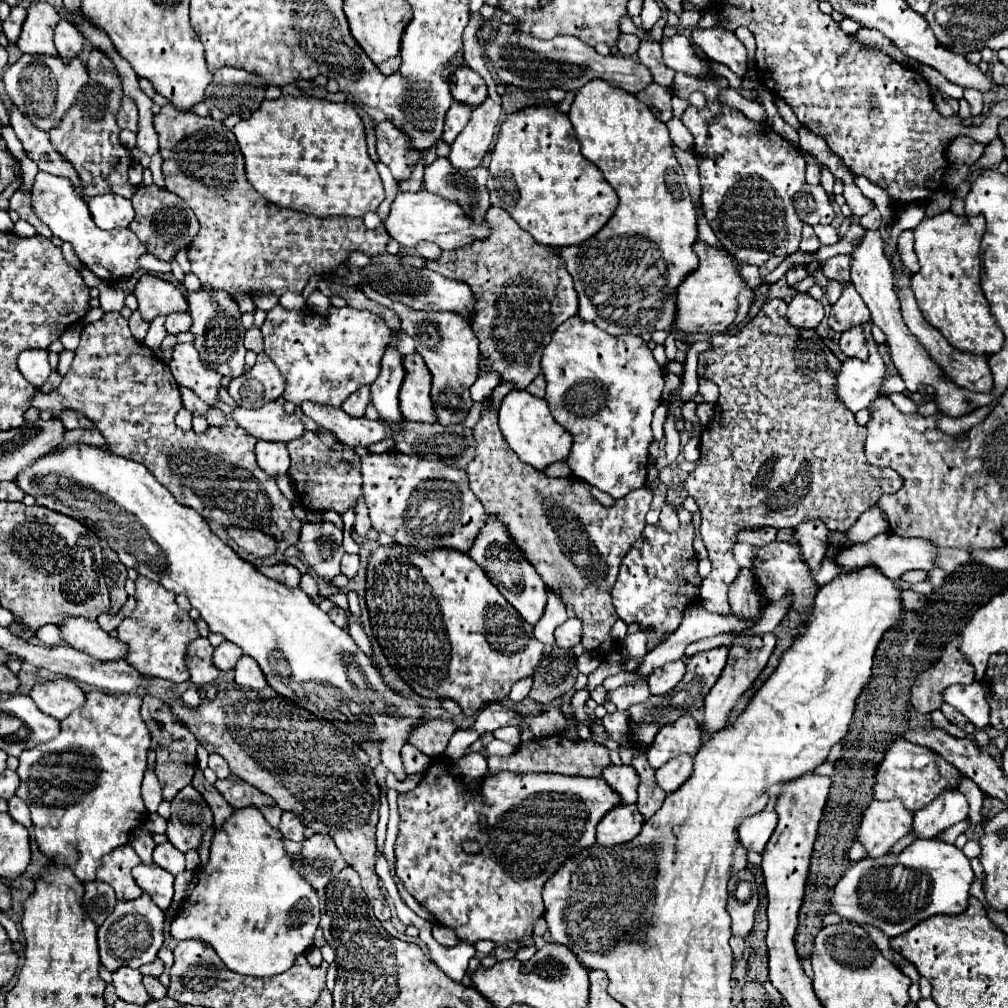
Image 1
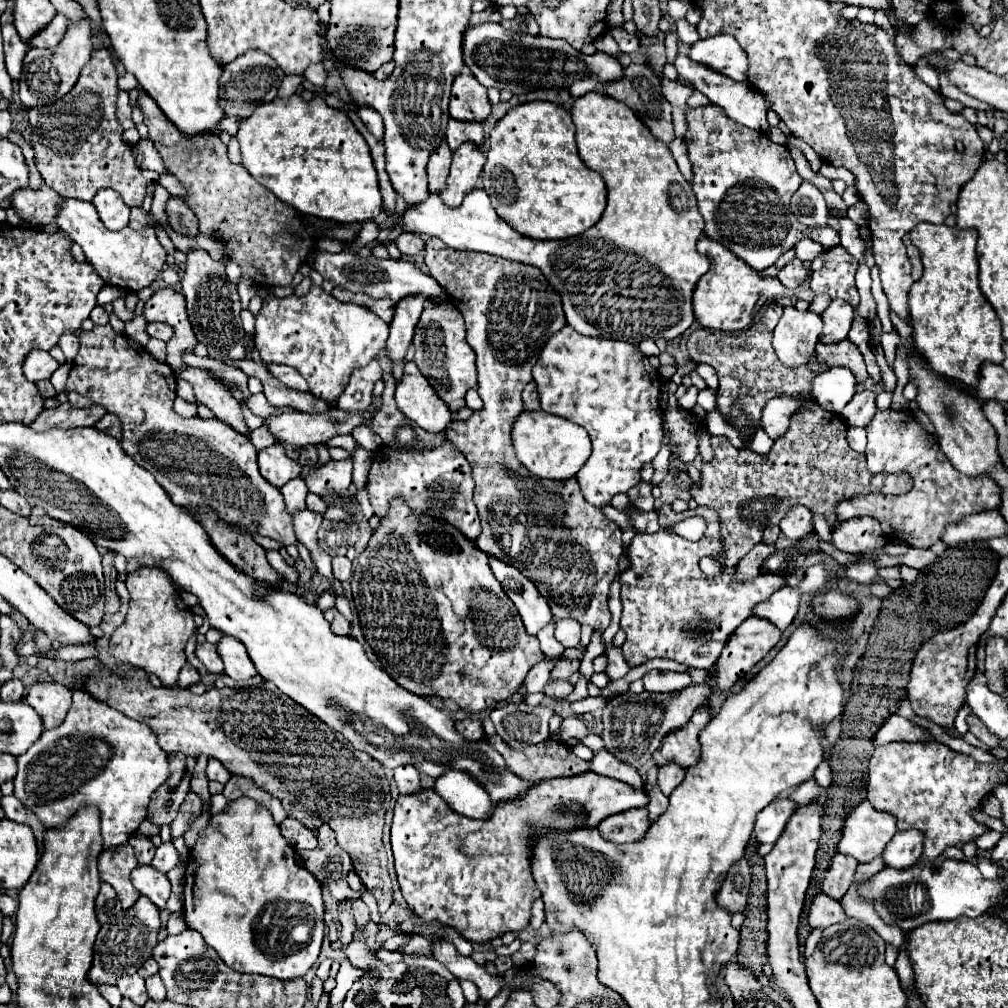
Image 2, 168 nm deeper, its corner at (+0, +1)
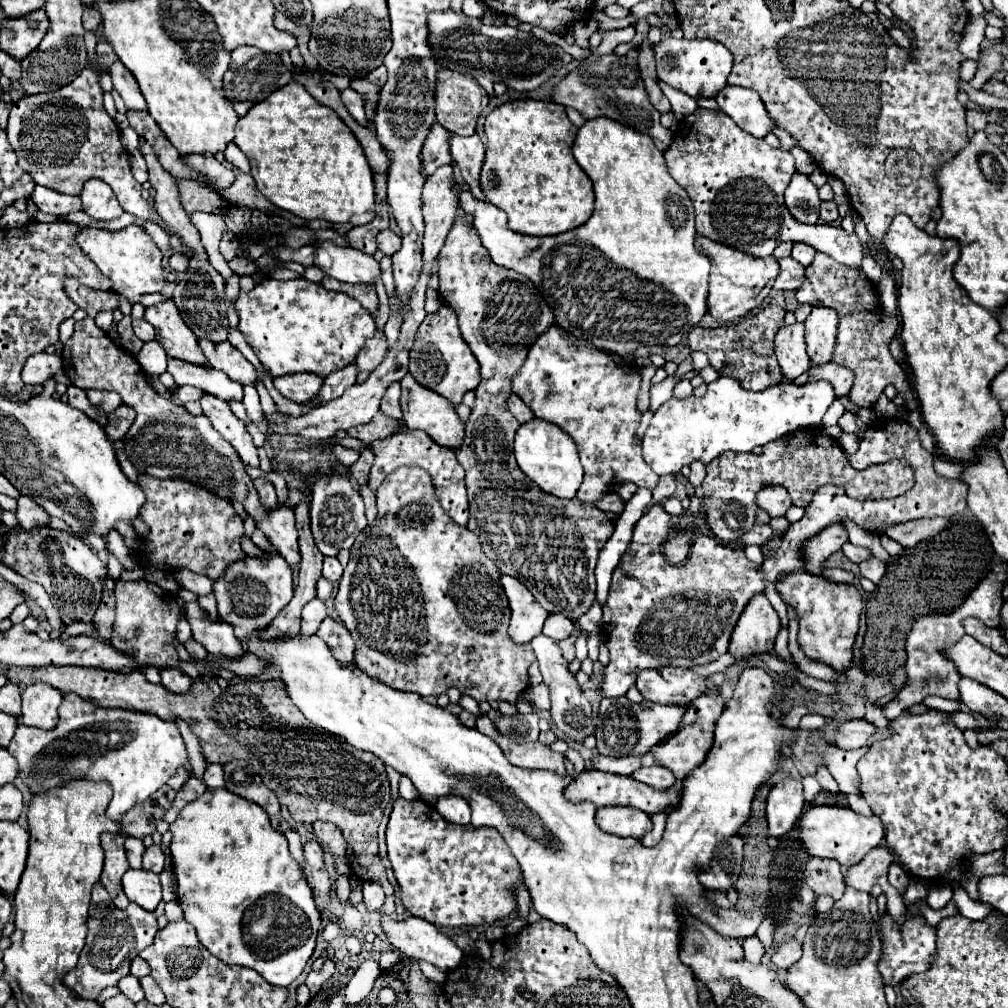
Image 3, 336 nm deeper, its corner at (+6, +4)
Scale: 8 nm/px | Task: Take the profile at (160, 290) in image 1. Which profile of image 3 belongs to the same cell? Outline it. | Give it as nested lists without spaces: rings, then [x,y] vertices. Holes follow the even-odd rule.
[[[164,299],[158,305],[148,307],[144,319],[154,325],[156,341],[162,345],[168,357],[208,365],[208,361],[204,361],[204,355],[200,353],[196,335],[192,333],[192,329],[188,329],[188,325],[184,325],[180,311],[176,309],[172,299]]]

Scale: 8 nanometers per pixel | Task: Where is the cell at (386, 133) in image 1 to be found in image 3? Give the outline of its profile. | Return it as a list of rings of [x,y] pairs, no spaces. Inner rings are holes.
[[[344,89],[344,91],[342,91],[342,101],[344,101],[346,109],[350,111],[350,115],[352,115],[360,125],[368,125],[368,119],[366,119],[366,113],[364,113],[364,99],[362,99],[362,95],[358,95],[358,93],[352,91],[352,89]]]

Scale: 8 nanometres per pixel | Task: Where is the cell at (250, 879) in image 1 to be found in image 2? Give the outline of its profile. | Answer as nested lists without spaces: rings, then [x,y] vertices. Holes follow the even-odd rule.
[[[252,798],[228,802],[226,808],[220,814],[210,816],[208,826],[200,830],[186,866],[184,918],[188,928],[198,930],[206,944],[210,944],[232,970],[280,980],[304,976],[316,962],[324,938],[324,902],[320,884],[306,868],[298,866],[294,848],[280,834],[268,808],[262,808]]]

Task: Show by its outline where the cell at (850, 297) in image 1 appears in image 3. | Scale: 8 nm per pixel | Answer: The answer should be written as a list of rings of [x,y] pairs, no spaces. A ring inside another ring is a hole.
[[[814,307],[806,325],[806,345],[810,363],[824,363],[832,359],[832,351],[836,345],[836,333],[838,333],[838,313],[830,307]]]

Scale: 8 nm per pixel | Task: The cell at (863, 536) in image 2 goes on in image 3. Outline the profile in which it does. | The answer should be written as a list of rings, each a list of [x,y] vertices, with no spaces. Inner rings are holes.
[[[842,523],[830,525],[828,529],[818,533],[816,537],[812,537],[812,541],[808,541],[808,545],[804,545],[804,557],[808,557],[808,565],[804,569],[820,575],[822,561],[828,559],[832,553],[840,551],[846,541],[848,541],[848,531]]]

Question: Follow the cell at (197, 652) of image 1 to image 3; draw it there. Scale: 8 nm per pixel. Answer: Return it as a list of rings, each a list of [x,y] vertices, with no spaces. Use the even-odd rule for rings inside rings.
[[[162,669],[160,675],[162,675],[162,685],[172,693],[186,693],[194,683],[194,679],[180,669]]]

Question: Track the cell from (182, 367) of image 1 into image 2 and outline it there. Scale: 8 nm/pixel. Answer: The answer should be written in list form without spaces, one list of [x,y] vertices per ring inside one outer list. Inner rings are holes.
[[[188,366],[180,372],[180,378],[188,380],[192,384],[196,400],[200,404],[204,404],[206,408],[210,408],[214,418],[222,420],[236,432],[242,432],[242,436],[250,438],[250,428],[246,426],[246,422],[242,418],[240,404],[232,398],[232,394],[218,380],[214,380],[214,376],[208,370]]]

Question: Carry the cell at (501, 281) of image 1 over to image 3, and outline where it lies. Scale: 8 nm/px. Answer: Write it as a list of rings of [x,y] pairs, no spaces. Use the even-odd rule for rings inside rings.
[[[456,217],[454,227],[450,229],[436,261],[440,279],[438,293],[444,303],[456,311],[462,337],[482,369],[482,381],[476,387],[476,403],[472,407],[470,419],[464,423],[464,443],[460,445],[460,449],[456,449],[456,457],[466,471],[466,489],[470,501],[468,529],[480,537],[484,555],[496,563],[500,573],[516,575],[548,613],[562,613],[568,619],[576,621],[594,603],[594,569],[602,547],[614,531],[614,521],[608,519],[600,509],[592,509],[590,505],[584,505],[576,499],[560,499],[544,493],[536,483],[532,483],[532,479],[524,477],[512,453],[514,433],[520,423],[514,419],[506,405],[512,393],[512,377],[524,363],[532,341],[536,341],[536,337],[540,337],[540,333],[544,333],[554,323],[554,313],[528,277],[514,269],[500,267],[492,261],[490,253],[484,249],[476,233],[472,233],[472,225],[468,225],[464,217]]]

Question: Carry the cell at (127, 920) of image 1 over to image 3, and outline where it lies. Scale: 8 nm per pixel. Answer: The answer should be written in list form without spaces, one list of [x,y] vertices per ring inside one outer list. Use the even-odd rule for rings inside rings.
[[[130,903],[126,909],[116,909],[104,919],[90,919],[88,927],[90,929],[86,935],[86,945],[80,953],[80,961],[76,969],[66,973],[64,983],[80,997],[96,999],[104,987],[116,985],[122,977],[130,973],[130,961],[136,955],[140,955],[140,951],[144,951],[148,945],[152,945],[158,925],[152,911],[146,911],[140,905]]]

